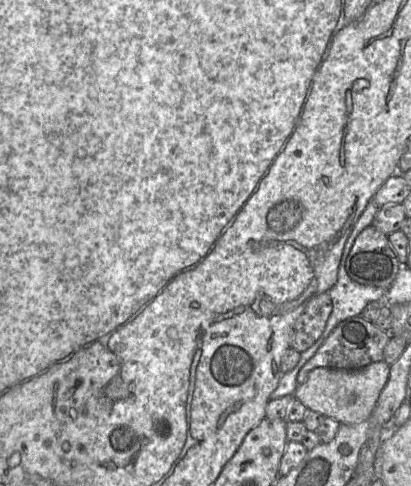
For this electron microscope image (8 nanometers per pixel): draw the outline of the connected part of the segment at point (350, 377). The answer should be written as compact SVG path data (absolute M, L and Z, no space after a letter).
M384 361L355 370L317 367L309 372L303 384L297 385L293 395L307 409L330 417L340 424L358 424L366 421L372 414L389 374L390 366Z

